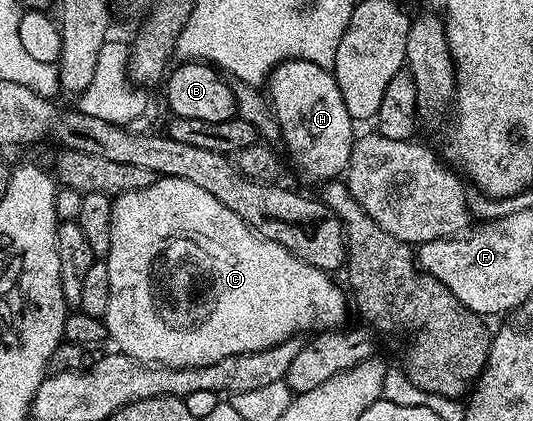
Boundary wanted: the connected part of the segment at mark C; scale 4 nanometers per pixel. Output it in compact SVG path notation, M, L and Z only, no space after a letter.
M161 176L149 186L141 190L129 190L114 197L111 202L111 229L109 230L109 250L105 257L109 270L109 306L105 323L110 343L115 343L120 353L131 356L134 360L142 360L144 364L162 364L165 368L196 368L209 366L213 362L221 362L221 358L240 356L250 352L264 352L284 341L298 337L298 332L310 333L312 330L335 330L344 323L347 316L349 300L341 289L335 285L335 276L323 268L313 266L301 258L297 258L285 246L265 238L255 229L249 227L236 212L229 210L225 202L221 202L209 190L201 190L189 182L189 178Z

